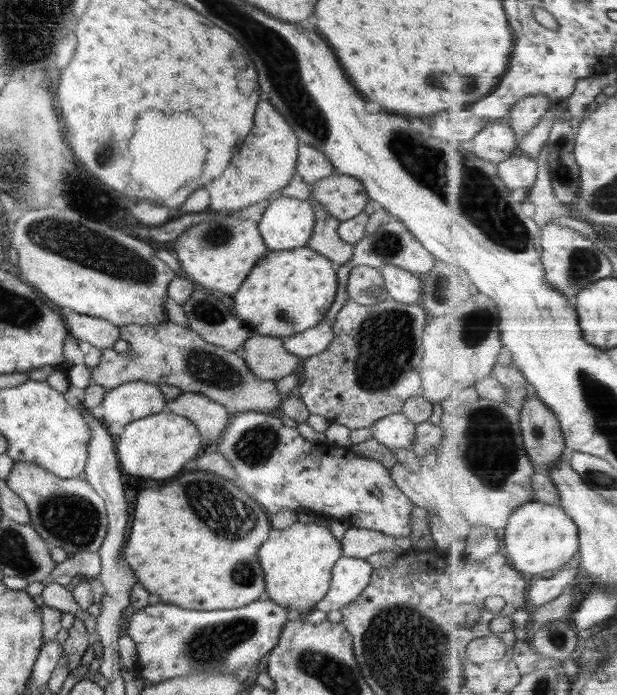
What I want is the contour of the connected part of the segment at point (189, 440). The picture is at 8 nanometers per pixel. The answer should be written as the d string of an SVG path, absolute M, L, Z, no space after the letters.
M165 409L159 414L130 422L124 427L115 437L115 452L118 461L124 466L124 472L132 476L162 480L174 476L184 468L184 464L198 458L204 442L199 430L188 418Z

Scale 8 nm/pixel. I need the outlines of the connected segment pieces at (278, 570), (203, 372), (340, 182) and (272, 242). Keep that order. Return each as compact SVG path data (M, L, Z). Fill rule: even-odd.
M297 521L284 530L272 528L269 531L269 537L258 549L258 560L266 576L264 579L265 597L286 608L292 616L310 613L310 610L314 611L317 602L326 596L330 586L332 567L342 555L341 541L332 535L330 528L324 528L316 522L314 524L301 524Z
M171 321L154 326L130 323L119 327L119 338L128 342L129 351L120 354L113 348L102 349L100 364L91 369L91 384L102 386L107 391L118 388L126 382L143 381L156 385L169 385L178 388L182 393L198 393L206 396L209 400L222 404L230 415L239 414L242 411L272 414L284 402L285 395L276 391L276 382L258 378L246 366L246 361L240 353L230 352L221 346L210 344L188 327Z
M344 174L321 178L312 188L311 196L340 221L358 216L370 201L362 182Z
M276 195L258 217L258 228L270 251L307 246L315 225L310 200Z

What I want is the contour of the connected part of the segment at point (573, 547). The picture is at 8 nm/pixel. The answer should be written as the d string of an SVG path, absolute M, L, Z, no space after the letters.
M534 500L521 506L510 520L505 534L507 555L514 568L528 574L561 570L581 552L581 531L562 506Z

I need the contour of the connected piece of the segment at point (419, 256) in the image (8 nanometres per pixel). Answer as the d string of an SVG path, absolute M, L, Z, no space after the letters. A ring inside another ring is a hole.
M394 219L379 226L372 234L361 238L353 245L353 255L351 260L344 265L336 267L338 290L336 291L336 296L330 310L328 310L325 319L322 321L334 322L338 312L342 309L342 306L347 303L347 300L349 300L347 292L348 279L350 271L355 266L371 266L375 269L381 270L382 266L386 263L390 263L391 265L399 266L416 276L430 272L430 270L434 268L435 262L435 256L430 254L430 252L421 245L421 242L406 228L406 226L404 226L402 221Z

